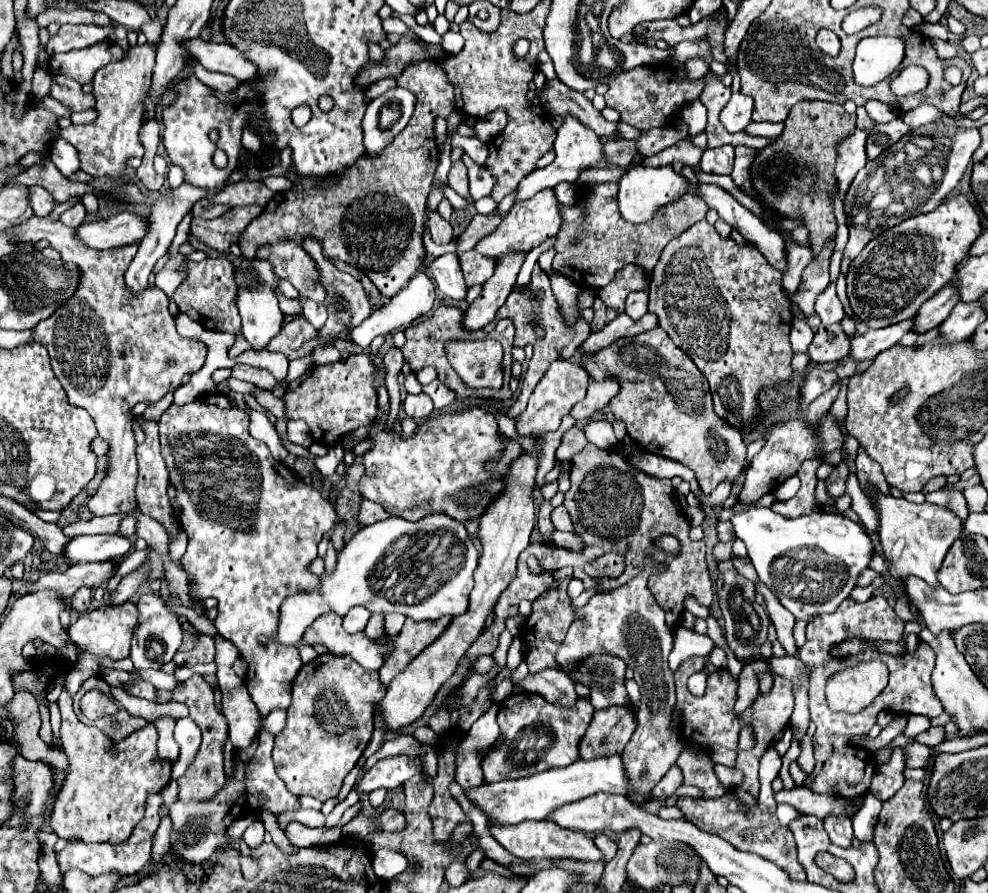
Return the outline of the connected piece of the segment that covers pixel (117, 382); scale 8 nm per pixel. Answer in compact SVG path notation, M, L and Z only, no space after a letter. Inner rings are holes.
M32 217L32 221L26 221L22 225L10 227L6 229L8 233L12 233L12 239L18 239L22 243L34 243L40 239L48 239L50 245L60 251L64 261L72 261L78 263L78 267L82 269L82 281L80 287L76 291L76 297L72 297L64 307L60 307L52 317L48 317L46 321L40 321L34 329L36 333L36 343L44 345L50 353L52 359L52 369L58 377L58 381L62 383L64 391L68 393L68 401L72 405L78 405L82 409L86 409L98 429L98 435L108 441L110 449L108 449L108 471L106 477L102 479L98 491L88 499L88 509L92 515L118 515L118 513L126 513L130 517L136 519L136 535L146 539L150 549L156 549L162 557L164 568L164 579L170 585L170 593L174 597L180 597L182 603L188 605L198 605L194 599L190 599L188 595L188 577L180 567L180 561L172 561L168 557L168 535L166 529L154 519L154 517L144 517L144 513L140 513L140 509L136 509L136 475L138 475L138 465L136 465L136 441L134 441L134 431L130 429L132 425L132 407L140 401L146 403L156 403L160 401L168 391L176 391L182 385L182 377L184 373L194 373L204 365L206 359L206 347L198 341L186 339L182 335L178 335L176 327L174 327L174 317L168 313L168 297L162 289L158 287L150 287L146 293L142 293L140 297L134 297L126 287L124 287L124 271L128 269L130 261L134 259L138 245L130 245L130 247L120 247L120 249L108 249L108 251L94 251L88 249L86 245L80 245L80 241L76 241L76 233L68 227L64 227L60 221L52 223L44 217ZM166 361L174 361L174 365L164 367Z

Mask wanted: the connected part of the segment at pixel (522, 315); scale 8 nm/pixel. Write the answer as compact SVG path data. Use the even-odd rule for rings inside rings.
M536 263L534 265L534 271L532 271L532 279L530 283L526 285L526 289L514 289L506 303L498 309L496 313L496 319L492 323L488 323L484 327L484 331L492 331L496 327L496 323L500 319L512 319L514 321L514 327L516 327L516 337L514 337L514 347L526 347L526 345L532 345L534 347L534 357L530 359L530 365L528 365L528 371L522 379L522 389L520 389L520 395L516 399L516 403L506 411L506 417L510 419L516 419L516 413L524 411L524 405L528 403L536 383L544 377L544 373L548 371L550 363L556 361L556 359L572 359L574 353L578 351L578 345L582 345L586 341L591 333L591 326L580 315L578 321L574 327L568 327L564 325L560 313L558 313L558 305L556 305L556 299L550 291L550 277L540 269L540 265Z

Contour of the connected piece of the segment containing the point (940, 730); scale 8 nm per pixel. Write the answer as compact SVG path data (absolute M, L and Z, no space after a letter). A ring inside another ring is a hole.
M930 727L928 731L924 731L924 733L920 733L920 735L916 737L916 741L924 743L924 745L932 745L932 747L940 745L944 739L946 739L944 727Z

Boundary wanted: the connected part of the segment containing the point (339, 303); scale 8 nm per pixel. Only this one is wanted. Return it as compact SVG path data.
M308 241L308 243L304 245L304 249L306 249L306 251L312 255L312 259L316 261L316 265L318 265L318 269L320 269L322 285L324 285L324 289L326 289L326 293L328 293L328 301L326 301L326 307L328 307L328 321L326 321L326 325L318 331L318 337L316 337L314 341L302 345L302 349L294 351L294 353L290 355L290 359L296 359L296 357L306 355L314 345L322 343L324 339L340 337L342 333L348 333L348 323L362 323L364 319L368 319L368 317L372 315L372 305L368 303L368 297L364 295L364 287L362 287L360 281L356 281L350 273L338 271L338 269L332 265L332 261L322 255L322 247L320 247L318 241Z

